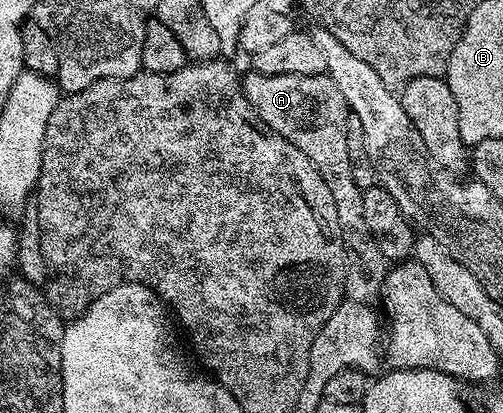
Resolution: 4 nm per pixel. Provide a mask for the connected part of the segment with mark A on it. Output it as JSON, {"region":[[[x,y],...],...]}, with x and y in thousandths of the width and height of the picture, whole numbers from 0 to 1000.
{"region":[[[503,167],[491,169],[489,182],[479,184],[481,223],[493,235],[501,264],[539,308],[557,332],[565,332],[581,351],[588,351],[612,387],[614,402],[644,429],[644,448],[652,448],[652,467],[660,467],[660,487],[668,487],[668,535],[676,545],[680,591],[688,605],[688,702],[686,722],[700,734],[734,736],[736,724],[750,726],[767,692],[767,661],[771,630],[763,613],[755,613],[755,593],[740,574],[732,554],[732,535],[724,535],[724,455],[708,448],[708,429],[700,429],[700,400],[692,380],[692,293],[700,276],[688,257],[684,225],[668,215],[668,206],[656,194],[656,184],[614,182],[596,186],[584,177],[563,182],[527,182]]]}

